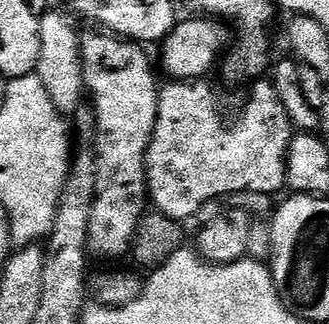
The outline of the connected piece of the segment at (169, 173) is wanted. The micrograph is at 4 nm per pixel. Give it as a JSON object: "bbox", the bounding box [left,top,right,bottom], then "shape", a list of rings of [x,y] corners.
{"bbox":[145,80,295,220],"shape":[[[169,80],[160,87],[157,95],[157,119],[155,120],[155,132],[151,136],[151,144],[145,153],[145,171],[147,172],[147,184],[149,185],[149,197],[156,213],[165,214],[168,218],[178,220],[196,219],[199,208],[203,208],[203,204],[214,200],[224,199],[224,194],[241,194],[246,190],[249,194],[277,194],[280,190],[286,189],[285,177],[287,176],[287,152],[289,145],[295,133],[295,127],[291,119],[288,118],[287,109],[283,106],[279,98],[279,92],[276,90],[272,81],[257,80],[252,83],[253,91],[249,94],[249,99],[245,102],[245,107],[241,110],[241,119],[233,122],[230,126],[225,126],[225,118],[221,115],[221,110],[217,107],[217,98],[213,95],[213,90],[208,86],[208,81],[198,80],[196,82],[178,82]]]}

